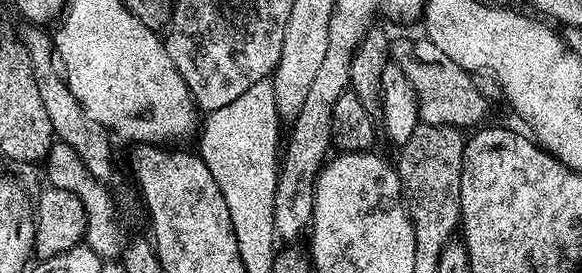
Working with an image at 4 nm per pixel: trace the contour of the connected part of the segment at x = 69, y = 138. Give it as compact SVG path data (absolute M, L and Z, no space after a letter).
M36 24L25 25L22 41L24 47L30 52L30 58L34 64L34 76L38 80L38 92L42 92L42 101L46 103L46 112L50 115L53 135L59 141L70 144L74 148L78 160L83 163L85 171L97 180L104 180L112 174L112 146L108 143L110 131L74 96L74 92L68 90L68 83L64 81L64 75L58 69L58 59L54 49L53 39L47 29Z

